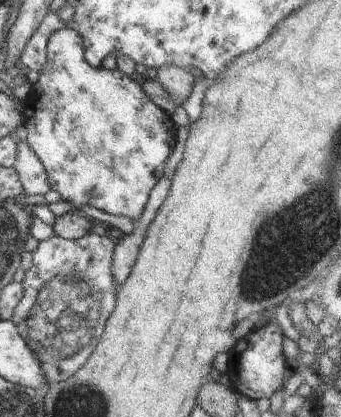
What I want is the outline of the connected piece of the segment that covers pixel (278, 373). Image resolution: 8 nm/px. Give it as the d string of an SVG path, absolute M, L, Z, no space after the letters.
M276 321L252 329L245 337L238 339L236 344L227 352L228 369L227 376L230 380L230 388L238 395L250 400L270 398L274 391L284 393L287 380L284 372L287 371L286 359L283 354L282 337L279 324Z

